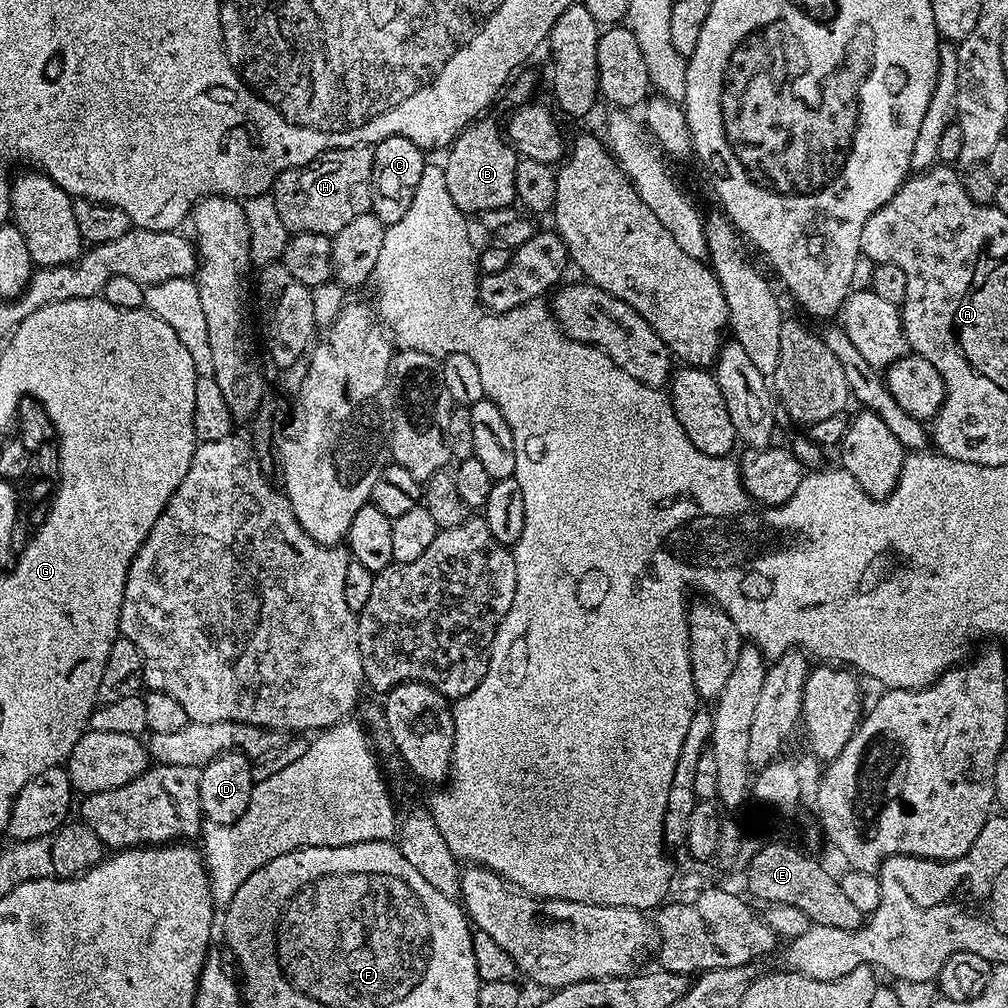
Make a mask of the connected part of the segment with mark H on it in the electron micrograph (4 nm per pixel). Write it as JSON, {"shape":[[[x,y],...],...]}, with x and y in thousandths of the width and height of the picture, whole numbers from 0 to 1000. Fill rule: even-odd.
{"shape":[[[353,143],[350,147],[328,147],[326,151],[319,151],[313,159],[309,159],[300,167],[285,167],[268,188],[272,196],[272,204],[276,206],[276,216],[280,216],[280,224],[286,226],[287,231],[311,230],[320,234],[332,234],[339,224],[355,216],[355,212],[363,212],[369,204],[369,166],[371,153],[364,143]]]}

